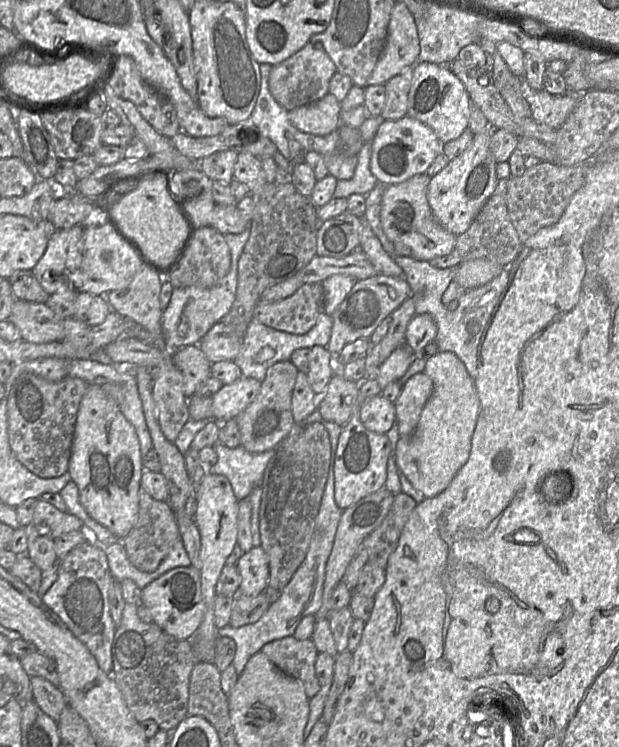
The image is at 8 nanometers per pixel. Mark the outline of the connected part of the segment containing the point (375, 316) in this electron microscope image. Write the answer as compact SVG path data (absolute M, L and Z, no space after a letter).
M377 274L373 277L356 280L331 315L331 335L326 348L333 355L338 355L342 348L358 338L369 339L377 326L396 310L411 294L408 282L404 277L392 277Z

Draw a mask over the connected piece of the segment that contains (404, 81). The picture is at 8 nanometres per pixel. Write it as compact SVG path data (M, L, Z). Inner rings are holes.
M409 67L384 84L386 100L380 114L384 120L398 120L407 115L412 77L413 67Z

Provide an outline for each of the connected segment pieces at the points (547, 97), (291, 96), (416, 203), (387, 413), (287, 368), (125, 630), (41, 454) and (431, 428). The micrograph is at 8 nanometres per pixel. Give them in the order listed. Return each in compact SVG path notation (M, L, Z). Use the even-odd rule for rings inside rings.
M524 75L518 78L522 94L532 111L531 118L552 129L560 128L575 108L580 95L568 93L564 96L554 96L544 89L531 88Z
M306 43L289 58L272 66L268 87L273 98L288 111L315 102L328 93L331 77L337 69L321 43Z
M423 173L386 186L380 211L380 221L385 235L394 244L401 243L408 246L412 251L412 256L408 257L423 261L448 255L454 250L456 239L456 236L445 229L433 215L427 199L429 182L430 177Z
M381 394L366 399L359 413L365 428L375 433L386 433L395 421L394 403Z
M279 361L268 368L255 399L234 419L241 434L241 446L252 453L274 448L291 431L294 420L291 395L299 370L291 361Z
M125 603L121 623L116 628L112 643L112 677L139 723L153 719L159 728L173 731L188 714L189 680L196 664L192 643L166 633L154 622L141 621L137 607Z
M30 372L21 373L8 394L8 438L18 461L41 478L59 477L68 471L80 402L90 383L66 376L52 382Z
M438 351L430 356L423 372L431 378L433 391L414 432L410 436L399 436L395 463L417 491L431 498L444 491L467 462L480 402L474 380L453 352Z

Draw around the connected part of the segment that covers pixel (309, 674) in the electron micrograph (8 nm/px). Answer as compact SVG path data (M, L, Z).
M294 635L286 636L266 643L260 651L285 674L298 679L303 684L309 699L319 691L321 685L315 673L315 660L318 651L311 638L300 640Z

